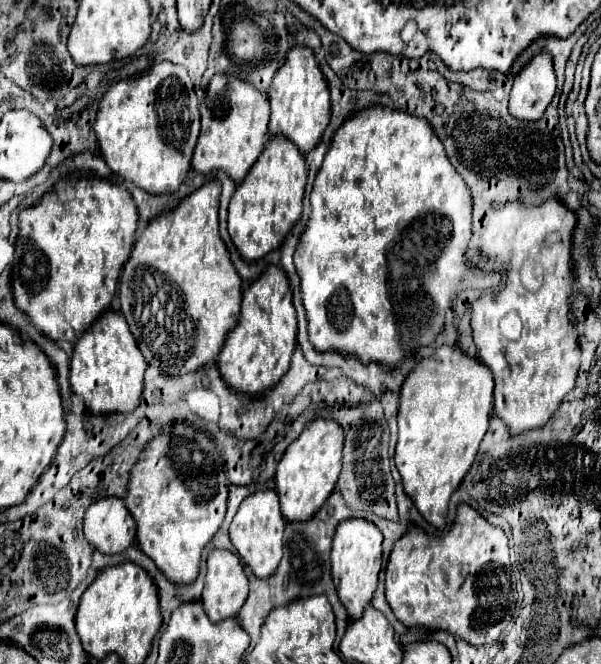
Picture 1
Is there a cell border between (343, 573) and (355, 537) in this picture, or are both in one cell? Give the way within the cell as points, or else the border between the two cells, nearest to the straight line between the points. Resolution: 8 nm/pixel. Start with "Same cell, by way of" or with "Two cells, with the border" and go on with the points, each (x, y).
Same cell, by way of (342, 572), (351, 554)

